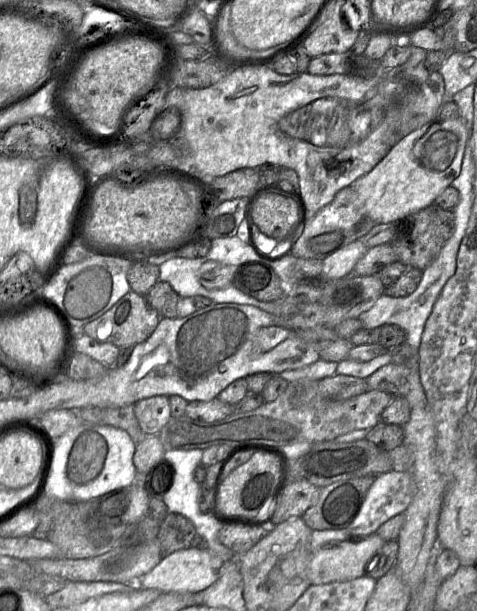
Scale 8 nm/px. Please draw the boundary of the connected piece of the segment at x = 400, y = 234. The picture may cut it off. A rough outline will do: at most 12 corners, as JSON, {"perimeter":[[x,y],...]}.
{"perimeter":[[433,203],[395,222],[397,260],[424,270],[455,227]]}

